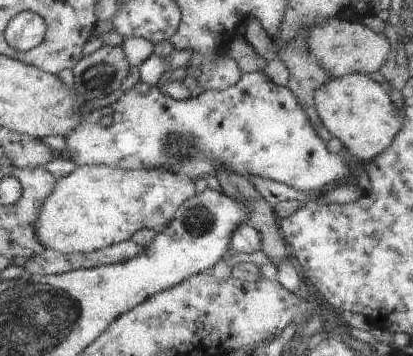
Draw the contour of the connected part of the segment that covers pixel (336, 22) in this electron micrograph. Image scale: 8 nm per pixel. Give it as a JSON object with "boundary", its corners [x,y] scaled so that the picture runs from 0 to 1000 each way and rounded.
{"boundary":[[[799,51],[753,79],[748,90],[748,146],[768,163],[775,185],[801,219],[826,219],[843,208],[903,208],[920,202],[932,174],[954,154],[954,135],[932,96],[913,96],[891,73],[860,56]]]}

